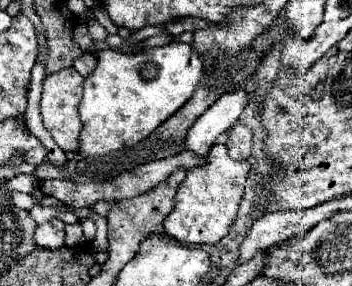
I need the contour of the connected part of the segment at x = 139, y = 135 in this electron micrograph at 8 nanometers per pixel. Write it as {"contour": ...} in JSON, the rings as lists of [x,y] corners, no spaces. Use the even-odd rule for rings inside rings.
{"contour":[[[172,42],[168,46],[160,48],[144,48],[142,52],[136,54],[120,54],[114,50],[100,50],[98,52],[98,66],[96,70],[86,78],[84,82],[84,94],[80,100],[80,120],[84,124],[80,132],[80,142],[78,150],[72,154],[68,152],[70,158],[76,160],[90,160],[96,156],[106,156],[114,150],[122,150],[128,146],[138,144],[140,140],[148,138],[164,120],[168,120],[176,110],[180,110],[196,90],[198,82],[202,80],[202,60],[194,52],[190,44],[184,42]]]}

